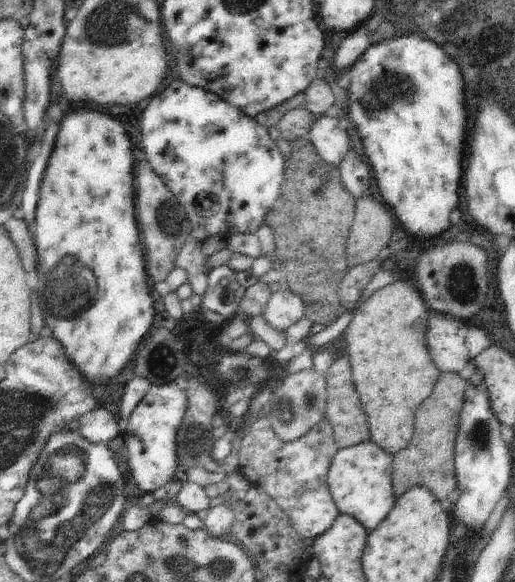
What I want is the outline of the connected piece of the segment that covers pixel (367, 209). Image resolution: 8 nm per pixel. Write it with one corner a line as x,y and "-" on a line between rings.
368,192
360,200
357,200
345,248
348,269
374,260
391,242
390,238
394,234
396,223
394,214
390,209
387,206
382,206
382,202
376,202

